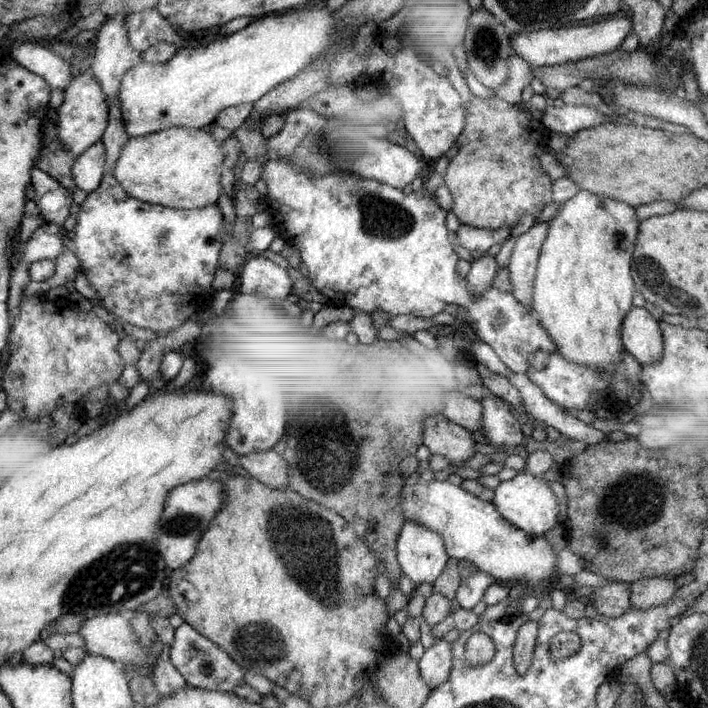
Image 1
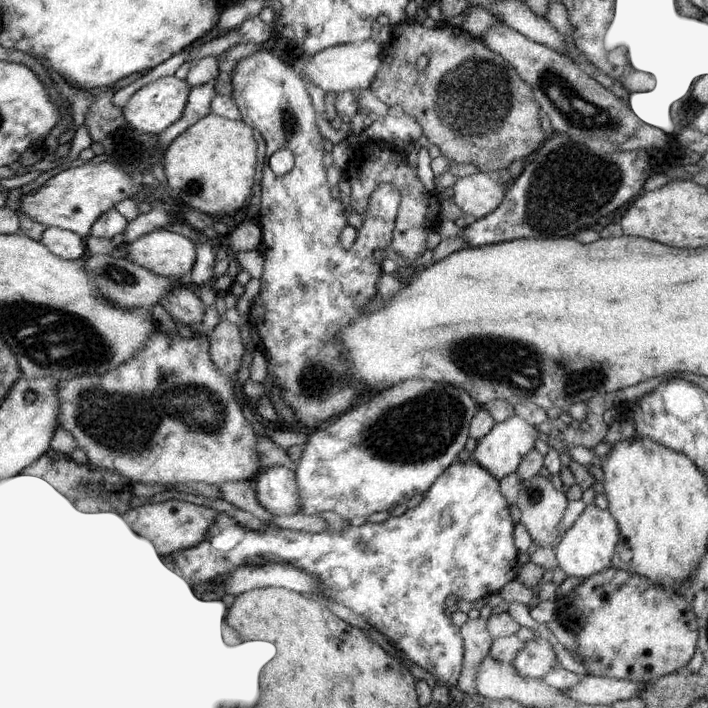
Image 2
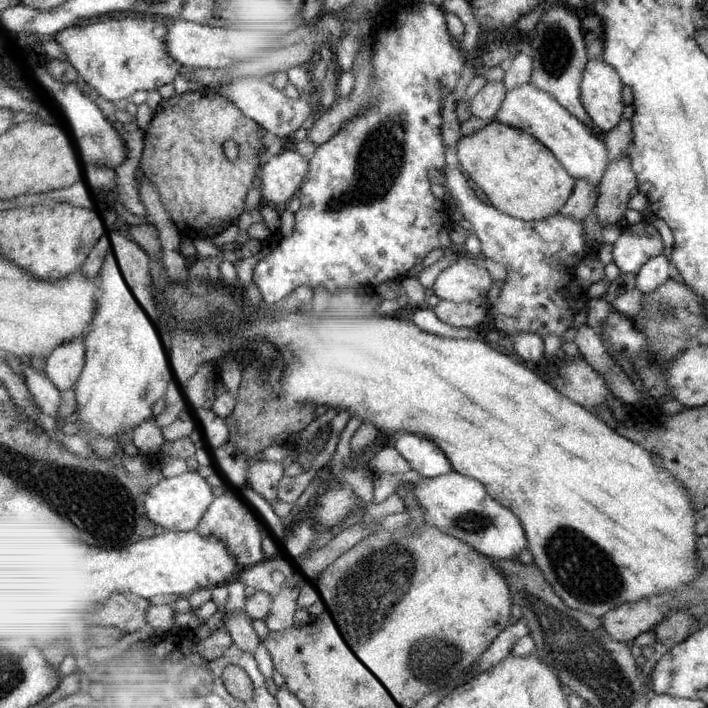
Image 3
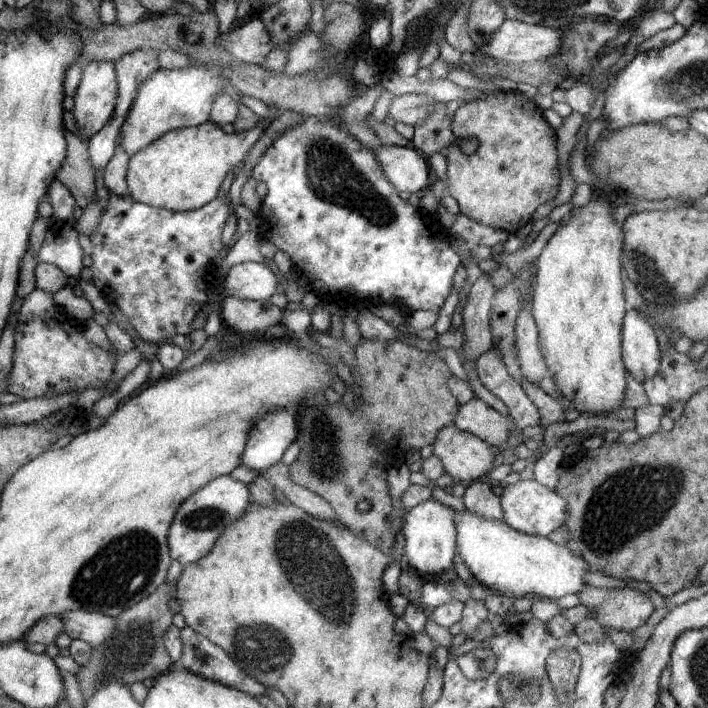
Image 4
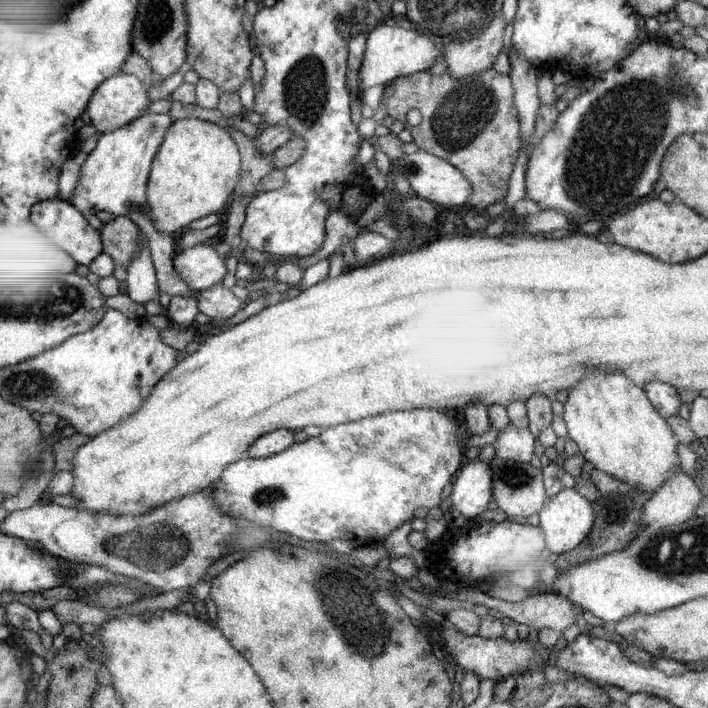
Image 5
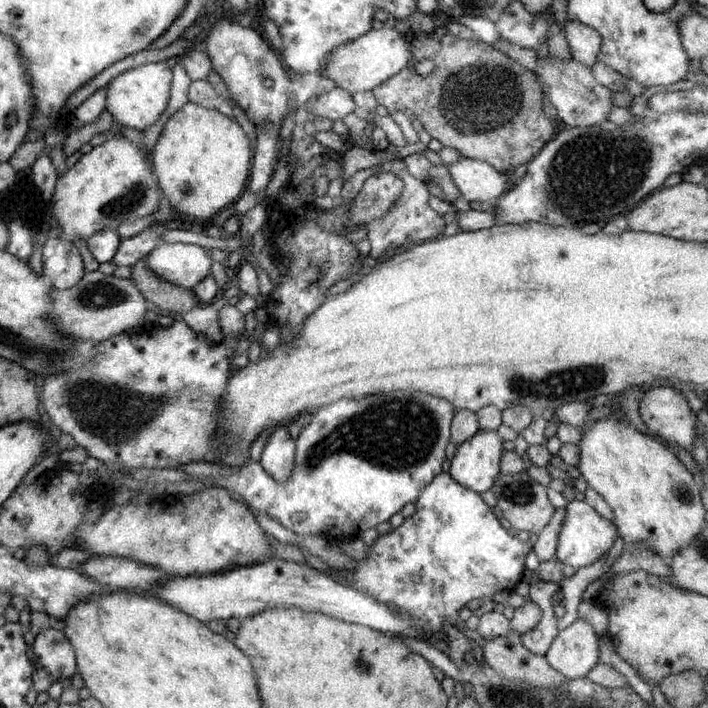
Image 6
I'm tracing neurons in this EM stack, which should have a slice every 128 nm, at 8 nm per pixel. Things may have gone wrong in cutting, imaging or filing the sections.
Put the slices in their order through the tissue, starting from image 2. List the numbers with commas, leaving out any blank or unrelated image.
2, 6, 5, 3, 4, 1

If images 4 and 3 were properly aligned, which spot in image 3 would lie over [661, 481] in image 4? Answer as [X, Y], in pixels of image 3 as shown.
[53, 477]

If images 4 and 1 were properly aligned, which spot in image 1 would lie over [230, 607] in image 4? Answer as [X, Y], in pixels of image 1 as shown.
[231, 608]

